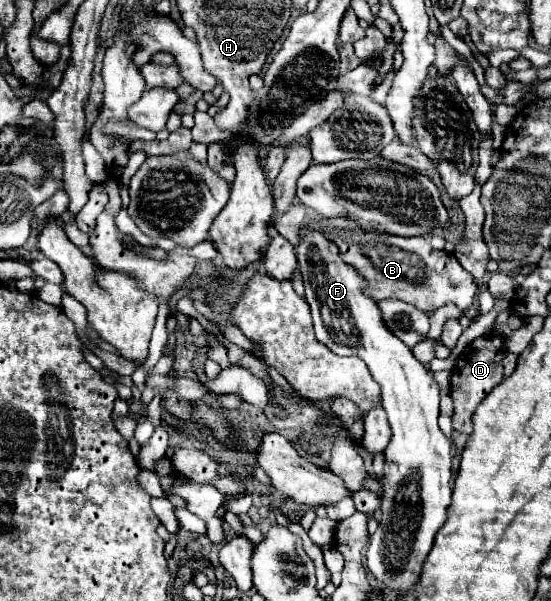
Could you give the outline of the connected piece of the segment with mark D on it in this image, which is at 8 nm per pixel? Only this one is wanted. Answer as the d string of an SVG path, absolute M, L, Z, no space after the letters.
M489 332L477 340L473 340L463 354L457 358L455 368L451 372L451 398L455 404L455 414L453 414L453 430L471 434L473 424L471 416L477 408L477 404L503 380L503 366L501 360L505 356L505 338L499 332Z

